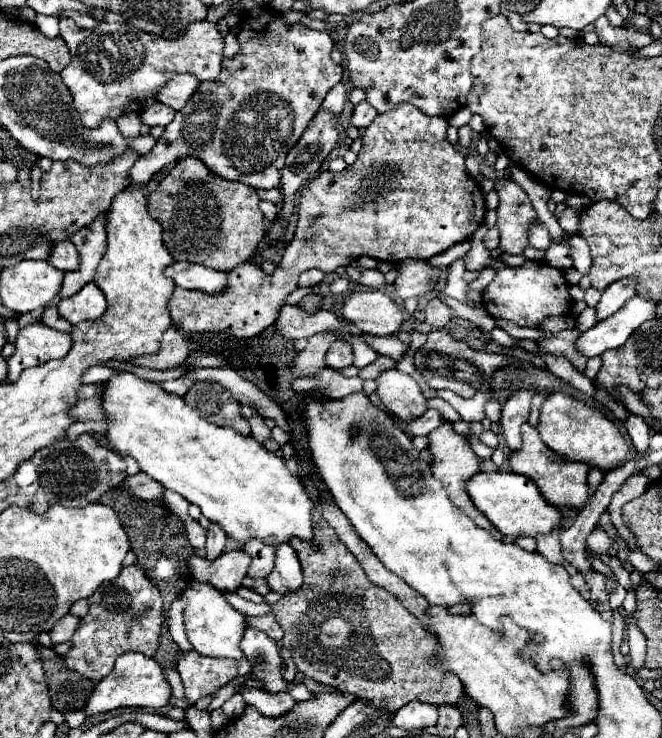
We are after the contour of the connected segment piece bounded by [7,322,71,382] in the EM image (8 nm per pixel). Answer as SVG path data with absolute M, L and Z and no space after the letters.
M35 322L21 328L15 340L15 352L7 360L7 380L17 380L25 368L41 366L49 360L63 358L69 352L69 346L69 334L61 334L59 330L53 330L43 322Z

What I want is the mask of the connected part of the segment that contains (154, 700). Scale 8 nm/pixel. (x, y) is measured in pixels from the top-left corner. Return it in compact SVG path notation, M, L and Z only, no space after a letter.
M127 652L117 658L111 674L97 684L97 690L93 690L93 694L89 696L89 706L85 708L85 714L87 716L101 714L121 706L163 708L169 704L169 700L171 700L171 686L163 674L163 668L153 658L147 658L139 652Z

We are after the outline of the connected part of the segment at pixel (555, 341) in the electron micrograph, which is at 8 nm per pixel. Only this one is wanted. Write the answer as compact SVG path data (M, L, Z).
M571 328L571 330L561 330L557 332L557 336L551 338L539 338L537 340L537 348L539 354L551 354L551 356L563 356L571 362L573 368L577 368L581 374L587 366L587 358L583 354L577 354L577 350L573 350L573 342L579 338L581 334Z

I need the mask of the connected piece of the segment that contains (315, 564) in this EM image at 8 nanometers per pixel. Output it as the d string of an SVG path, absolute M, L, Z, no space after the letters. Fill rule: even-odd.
M313 510L317 518L317 544L321 550L313 550L309 542L291 542L291 546L299 552L299 560L303 564L305 584L297 594L285 594L277 604L269 610L275 612L275 620L281 624L285 636L283 646L293 650L295 646L295 666L307 678L325 684L329 688L355 694L359 700L369 702L371 706L385 708L387 712L397 712L411 700L429 702L435 706L451 704L457 706L463 702L463 686L455 674L443 674L435 664L429 662L429 656L437 650L437 642L433 636L423 630L421 622L409 614L409 610L387 590L375 586L357 558L347 550L347 546L337 538L335 530L327 524L325 518L317 510Z

